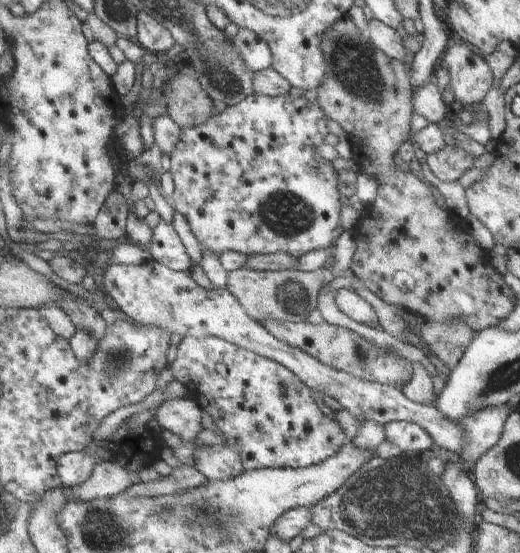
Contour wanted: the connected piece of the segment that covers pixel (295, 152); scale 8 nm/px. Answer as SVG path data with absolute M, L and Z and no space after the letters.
M252 93L207 124L181 129L181 138L171 158L173 192L170 197L175 212L191 226L204 248L221 256L223 252L251 254L285 253L299 258L311 250L333 247L344 231L340 224L337 175L329 160L323 160L313 148L325 143L327 118L315 102L303 96L261 96Z

